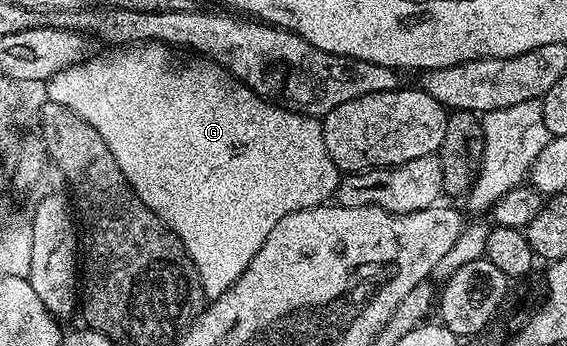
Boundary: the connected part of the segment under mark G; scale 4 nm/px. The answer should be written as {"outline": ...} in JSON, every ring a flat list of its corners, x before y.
{"outline":[[141,42,139,45,106,51,108,52,105,55,93,54,83,62,70,65,53,76,46,87,52,94,49,95,51,102,74,109,78,117,90,121,90,125,94,125,94,129,98,129,102,137,112,142,113,153,119,155,123,168,130,173,130,178,134,180,137,190,143,192,146,187,160,187,162,213,166,213,169,223,177,226,188,242,188,247,192,247,192,255,196,258,196,263,200,263,198,273,204,275,202,289,208,287,207,298,214,300,233,287,238,277,242,277,246,265,250,265,254,253,262,249,266,237,270,235,270,229,278,225,282,217,293,215,295,211,327,204,335,196,336,189,340,186,342,173,336,168,326,149,324,124,319,118,301,115,298,111,277,105,265,99,264,96,257,95,252,88,244,86,239,79,233,79,220,64,213,63,211,59,192,57,194,59,190,60,185,67,179,67,178,64,172,63,171,57,168,56,169,48,162,42]]}

